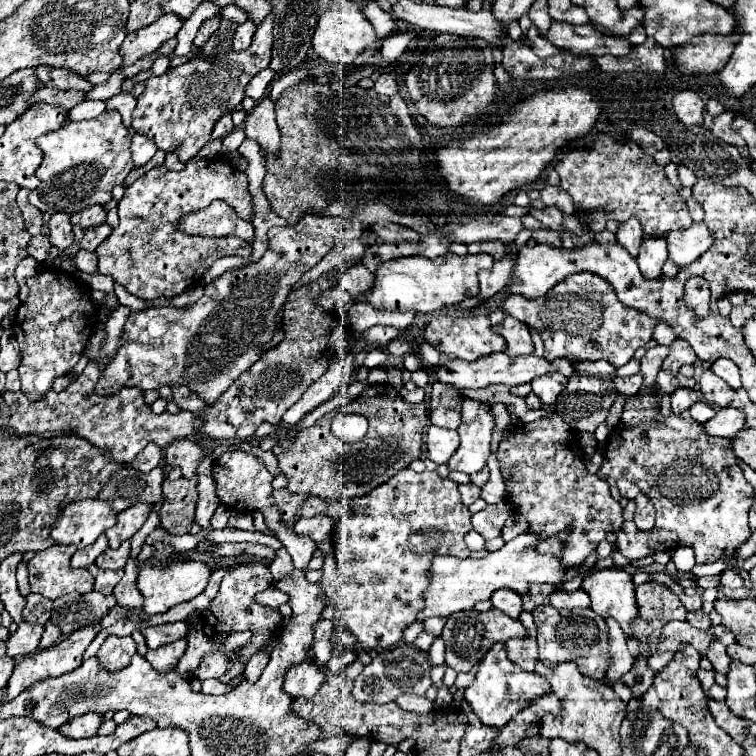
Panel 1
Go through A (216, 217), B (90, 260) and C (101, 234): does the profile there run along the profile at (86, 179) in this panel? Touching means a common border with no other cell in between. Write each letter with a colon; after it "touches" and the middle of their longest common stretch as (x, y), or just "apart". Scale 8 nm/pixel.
A: apart
B: apart
C: apart

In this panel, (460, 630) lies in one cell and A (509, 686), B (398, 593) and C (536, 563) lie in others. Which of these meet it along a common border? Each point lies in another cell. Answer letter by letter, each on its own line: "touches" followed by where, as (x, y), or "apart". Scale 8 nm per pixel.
A: touches (490, 647)
B: apart
C: touches (459, 611)

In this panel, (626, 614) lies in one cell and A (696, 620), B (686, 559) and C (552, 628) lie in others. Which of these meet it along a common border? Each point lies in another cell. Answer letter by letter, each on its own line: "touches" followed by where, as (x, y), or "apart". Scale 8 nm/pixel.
A: apart
B: apart
C: touches (598, 614)

